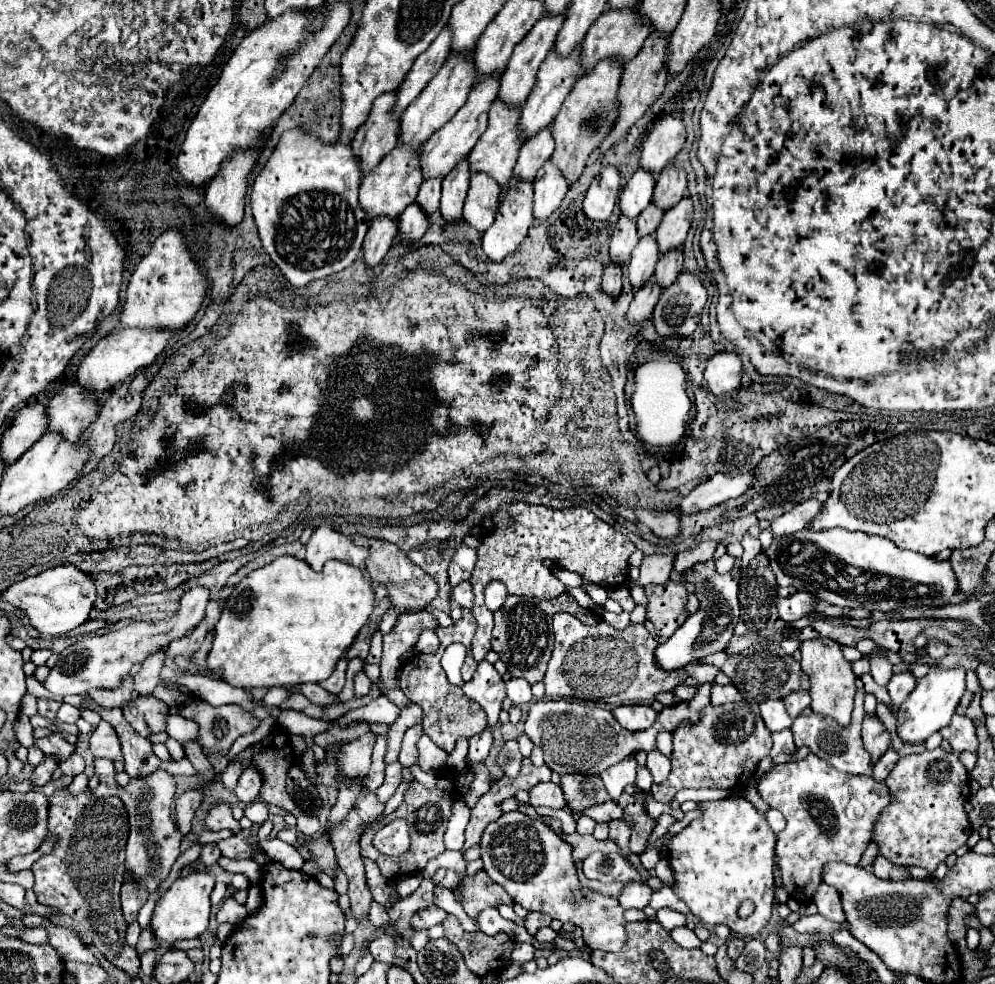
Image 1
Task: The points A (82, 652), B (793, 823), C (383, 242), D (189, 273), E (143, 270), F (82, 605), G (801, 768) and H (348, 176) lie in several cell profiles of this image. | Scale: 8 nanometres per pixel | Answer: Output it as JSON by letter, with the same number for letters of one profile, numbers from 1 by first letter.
{"A":1,"B":2,"C":3,"D":4,"E":4,"F":5,"G":2,"H":6}

